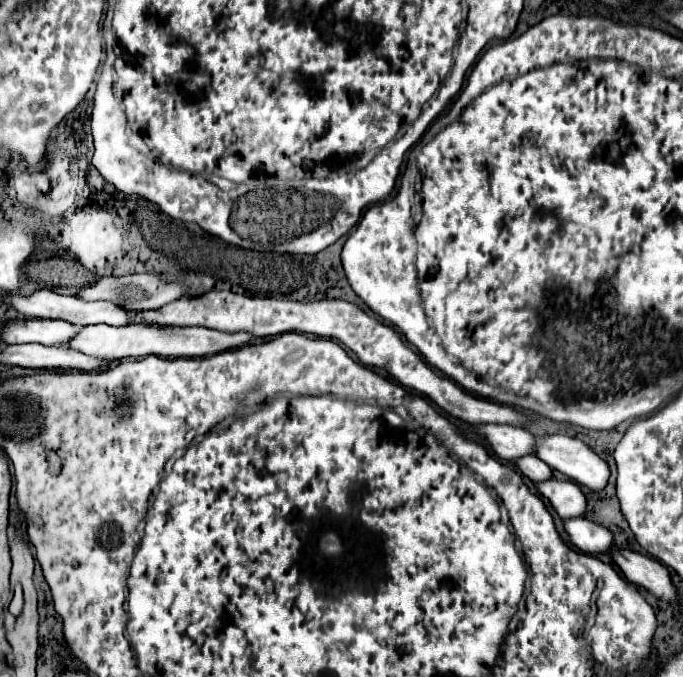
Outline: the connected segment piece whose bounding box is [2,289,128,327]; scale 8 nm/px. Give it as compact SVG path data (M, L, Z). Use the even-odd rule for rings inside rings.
M38 289L32 295L4 295L2 301L16 309L20 315L24 317L40 317L40 319L62 319L68 321L72 325L96 325L96 323L106 323L106 325L128 325L128 311L122 307L116 307L110 301L92 301L92 303L84 303L82 299L74 299L74 297L64 297L58 295L50 289Z

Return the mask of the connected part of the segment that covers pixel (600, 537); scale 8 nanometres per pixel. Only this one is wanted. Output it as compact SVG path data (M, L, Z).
M584 517L566 521L566 531L570 535L572 545L578 547L582 553L598 555L608 553L614 547L614 535L606 527L592 523Z

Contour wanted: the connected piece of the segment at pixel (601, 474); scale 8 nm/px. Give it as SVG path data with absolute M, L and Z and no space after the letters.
M568 435L536 437L536 455L554 471L568 475L592 491L602 491L608 485L608 463L580 439Z

